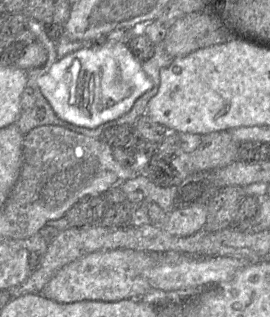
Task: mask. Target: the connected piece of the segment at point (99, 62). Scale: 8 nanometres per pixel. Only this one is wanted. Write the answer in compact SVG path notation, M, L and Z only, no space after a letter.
M106 42L92 48L80 49L57 60L48 72L38 79L38 86L61 120L75 126L94 129L130 111L135 101L152 88L152 82L142 69L142 62L127 44Z

